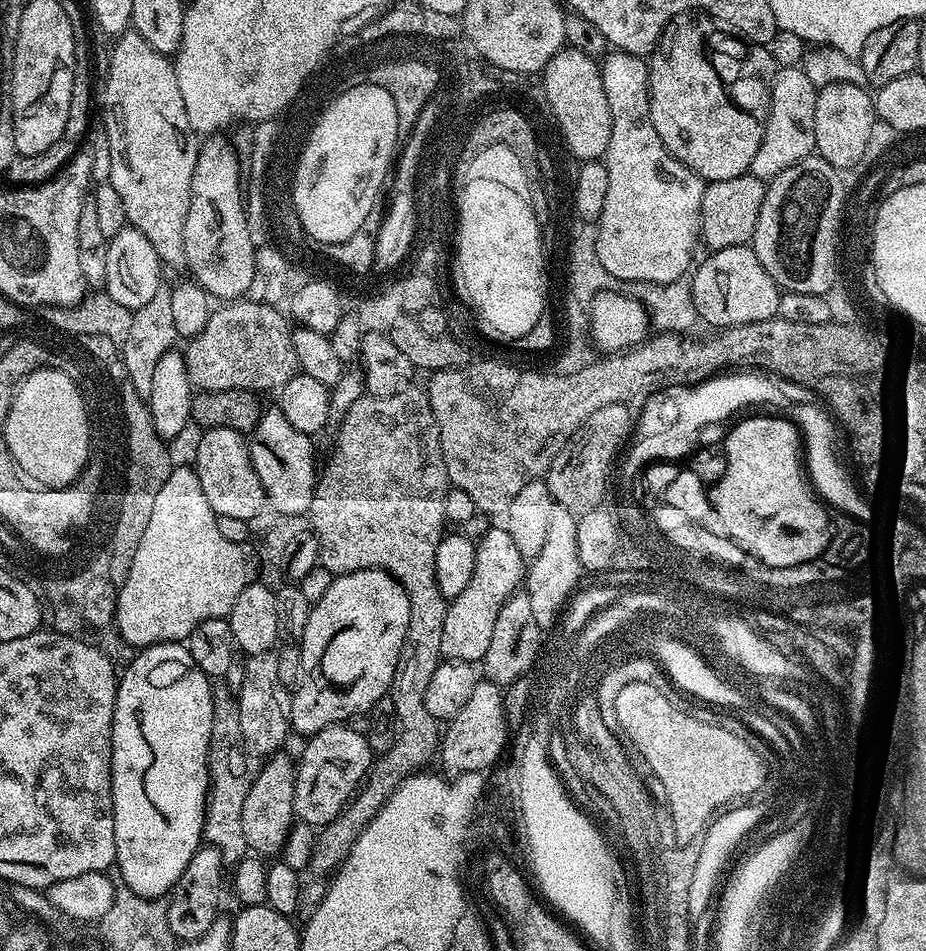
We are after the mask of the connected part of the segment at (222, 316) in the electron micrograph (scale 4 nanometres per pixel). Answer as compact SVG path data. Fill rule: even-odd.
M248 299L217 307L206 326L187 341L188 348L183 349L184 361L188 378L197 389L206 392L246 390L260 394L263 388L283 388L287 380L297 375L292 328L286 316L284 321L279 307L256 300L255 304Z

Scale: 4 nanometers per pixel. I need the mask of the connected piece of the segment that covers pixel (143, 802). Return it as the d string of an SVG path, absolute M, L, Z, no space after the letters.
M173 642L170 644L152 644L149 648L139 649L135 653L136 657L128 664L128 669L123 669L122 675L119 677L116 686L116 705L114 706L114 722L112 723L112 813L114 814L115 834L116 834L116 864L120 872L124 875L127 891L137 892L139 896L151 896L153 898L163 897L165 894L171 893L173 886L178 882L178 878L182 878L182 870L186 870L186 866L190 862L190 858L194 858L195 852L202 845L202 837L204 835L204 814L208 802L208 789L210 787L210 777L208 775L208 747L210 746L210 738L212 737L212 701L214 699L214 688L210 683L210 678L201 670L194 662L194 658L188 653L187 647L183 643Z

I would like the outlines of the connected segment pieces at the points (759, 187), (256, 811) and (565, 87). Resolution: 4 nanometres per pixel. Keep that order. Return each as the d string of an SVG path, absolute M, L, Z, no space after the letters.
M751 174L705 183L700 203L698 233L704 247L717 252L723 248L747 245L758 226L758 214L762 210L765 187L765 181Z
M287 751L273 752L260 765L260 772L256 776L250 794L246 794L246 802L242 805L242 820L248 820L248 835L246 842L254 853L261 852L264 856L276 856L285 851L288 844L290 831L294 824L288 821L288 816L294 820L296 814L296 770L297 761L287 756Z
M581 50L565 52L557 56L548 74L548 91L552 104L560 111L561 124L564 124L565 135L562 141L580 162L596 162L603 157L610 146L610 102L602 86L600 64L588 57Z

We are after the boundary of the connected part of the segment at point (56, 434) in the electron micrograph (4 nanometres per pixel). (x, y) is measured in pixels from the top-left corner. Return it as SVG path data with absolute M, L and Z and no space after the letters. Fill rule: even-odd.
M41 367L19 381L2 431L6 448L12 452L18 466L26 472L32 482L45 488L64 488L74 474L74 469L80 468L86 429L82 427L80 401L75 393L74 382L67 377L66 371L52 367Z

